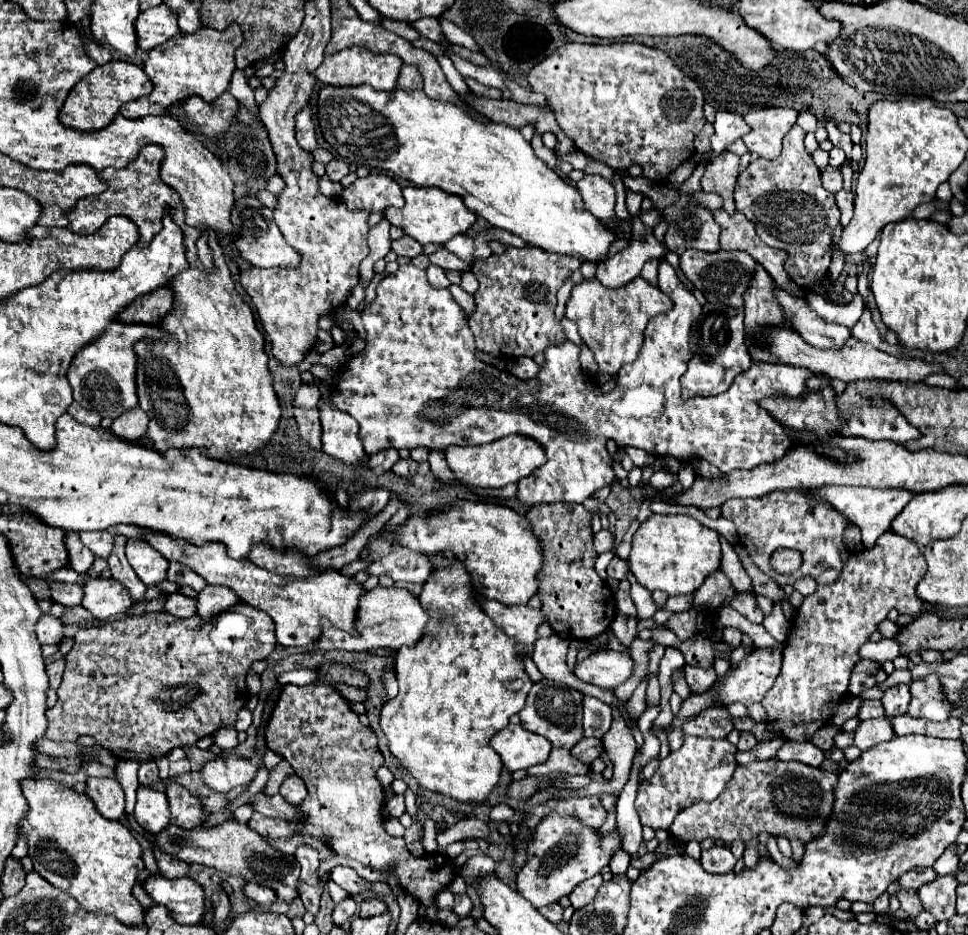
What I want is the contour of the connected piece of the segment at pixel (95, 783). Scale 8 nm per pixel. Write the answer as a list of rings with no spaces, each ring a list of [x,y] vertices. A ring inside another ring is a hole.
[[[87,779],[87,795],[105,819],[117,821],[125,815],[125,795],[115,779]]]

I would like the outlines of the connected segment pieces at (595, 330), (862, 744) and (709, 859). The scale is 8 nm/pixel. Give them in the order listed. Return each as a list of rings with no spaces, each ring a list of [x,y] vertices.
[[[635,277],[619,289],[607,289],[597,279],[583,279],[581,285],[575,285],[571,291],[565,317],[577,323],[579,335],[599,363],[599,371],[617,375],[625,363],[637,359],[647,321],[659,313],[667,313],[671,307],[671,299],[643,277]]]
[[[879,717],[879,719],[869,719],[869,721],[861,721],[857,731],[855,731],[855,737],[853,737],[853,743],[865,751],[867,747],[873,747],[875,743],[883,743],[887,739],[893,739],[895,733],[891,731],[891,725],[887,723],[887,717]]]
[[[713,845],[711,849],[703,849],[701,851],[701,865],[707,873],[727,873],[727,871],[733,871],[733,865],[735,865],[735,857],[733,853],[729,851],[727,845]]]

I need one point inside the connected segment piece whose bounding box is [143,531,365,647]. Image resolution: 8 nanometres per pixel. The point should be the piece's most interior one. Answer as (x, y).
(296, 606)

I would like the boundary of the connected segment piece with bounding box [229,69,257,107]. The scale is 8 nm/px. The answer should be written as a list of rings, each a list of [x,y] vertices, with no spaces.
[[[235,71],[233,77],[231,77],[231,87],[229,87],[229,93],[235,95],[237,101],[245,103],[247,107],[257,107],[255,99],[253,99],[253,89],[249,87],[247,79],[245,79],[245,73],[243,71]]]

